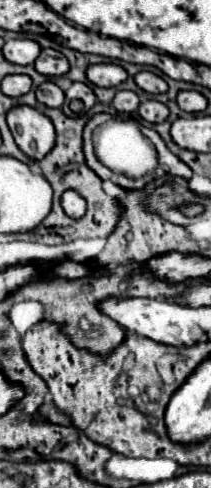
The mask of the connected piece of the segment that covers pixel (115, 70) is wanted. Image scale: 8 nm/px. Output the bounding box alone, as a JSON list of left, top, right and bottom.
[87,64,127,88]

